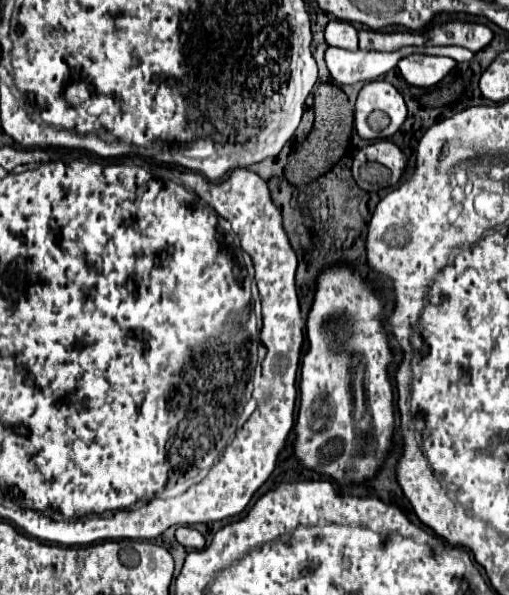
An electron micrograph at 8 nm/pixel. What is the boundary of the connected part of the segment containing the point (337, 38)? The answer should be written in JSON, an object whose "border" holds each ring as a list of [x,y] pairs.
{"border":[[[331,20],[325,28],[325,40],[329,46],[339,46],[345,50],[357,50],[357,30],[349,22]]]}

